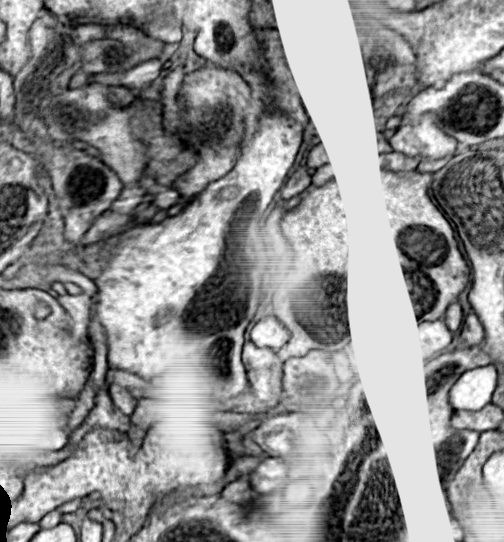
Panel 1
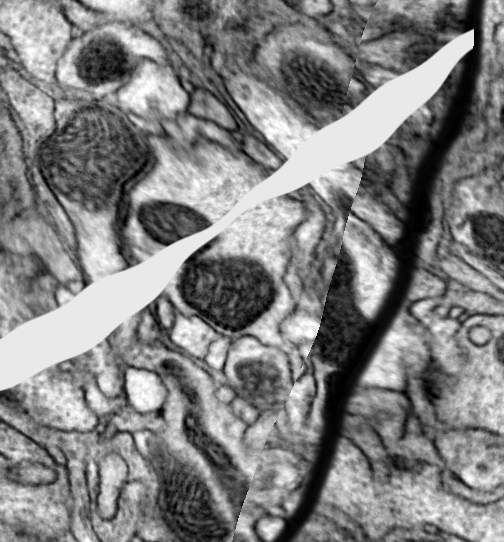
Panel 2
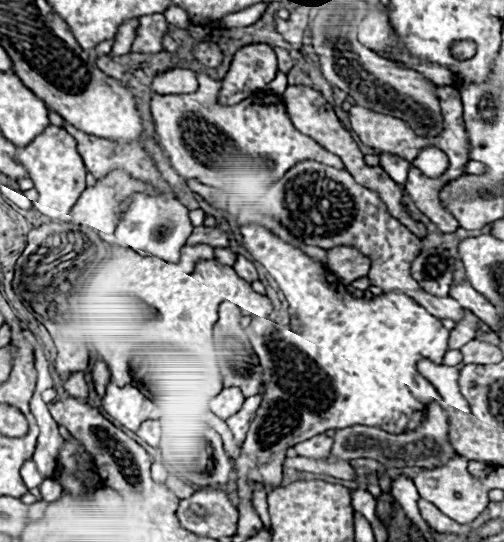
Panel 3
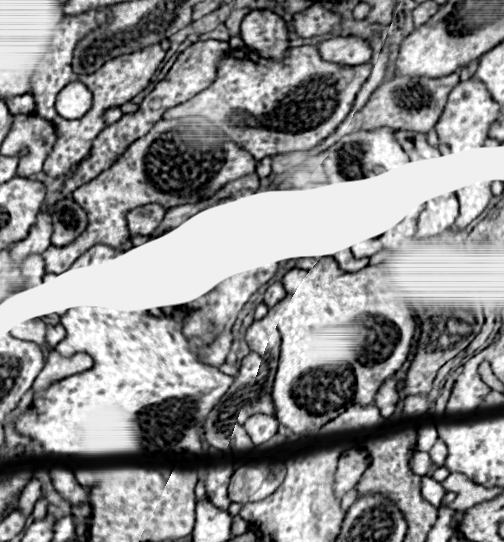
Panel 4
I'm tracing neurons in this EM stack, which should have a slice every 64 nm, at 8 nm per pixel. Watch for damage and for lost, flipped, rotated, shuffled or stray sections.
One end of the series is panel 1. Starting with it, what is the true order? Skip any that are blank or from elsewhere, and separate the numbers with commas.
1, 2, 3, 4

